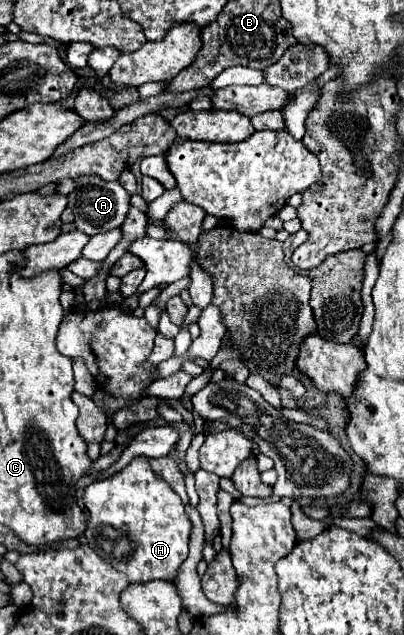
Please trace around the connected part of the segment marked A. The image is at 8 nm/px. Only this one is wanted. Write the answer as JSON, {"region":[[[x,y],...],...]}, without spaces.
{"region":[[[79,175],[73,181],[77,187],[67,195],[67,209],[75,213],[77,231],[83,231],[87,235],[107,233],[111,229],[117,229],[125,221],[129,209],[129,193],[121,187],[121,183],[105,181],[99,175]]]}

